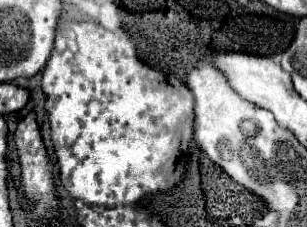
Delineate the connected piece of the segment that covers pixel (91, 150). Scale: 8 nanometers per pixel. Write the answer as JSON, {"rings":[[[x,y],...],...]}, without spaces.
{"rings":[[[60,22],[56,28],[56,40],[54,40],[54,50],[44,66],[42,72],[42,90],[46,94],[46,112],[48,112],[48,120],[50,120],[50,130],[52,130],[52,144],[56,150],[56,158],[58,158],[58,170],[60,170],[60,182],[62,186],[76,198],[82,200],[86,204],[92,206],[108,206],[108,208],[116,208],[116,206],[132,206],[136,204],[144,194],[158,194],[158,192],[166,192],[170,188],[174,188],[182,176],[184,176],[184,168],[188,162],[188,152],[190,152],[190,140],[194,136],[194,98],[188,90],[188,86],[178,80],[176,76],[168,76],[160,70],[150,68],[148,64],[144,64],[136,50],[134,44],[120,32],[110,32],[106,28],[102,28],[100,24],[94,22]]]}

